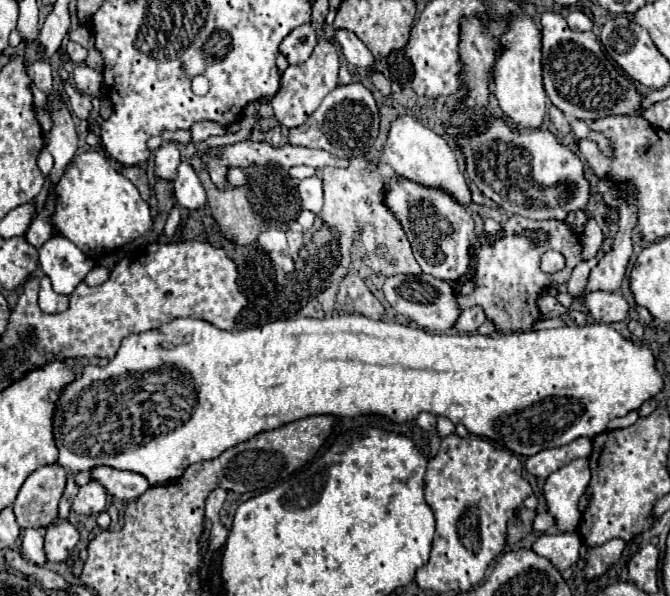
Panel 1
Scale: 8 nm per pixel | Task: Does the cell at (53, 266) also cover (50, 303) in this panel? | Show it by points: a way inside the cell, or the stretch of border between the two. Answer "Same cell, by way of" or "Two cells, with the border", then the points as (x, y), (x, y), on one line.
Two cells, with the border (42, 274), (48, 275), (50, 277), (52, 286), (54, 287), (54, 290), (56, 292), (70, 296)

